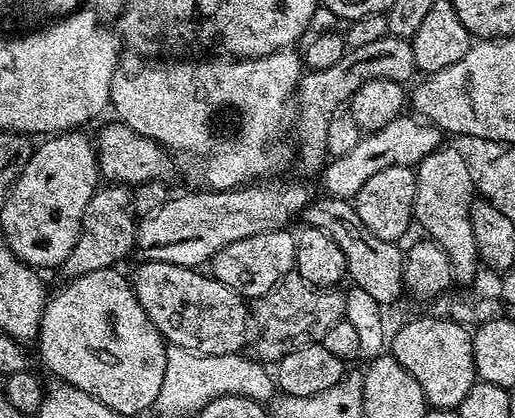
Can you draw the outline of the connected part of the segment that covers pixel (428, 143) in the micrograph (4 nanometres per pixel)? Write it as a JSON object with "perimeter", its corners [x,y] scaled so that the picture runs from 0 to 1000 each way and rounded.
{"perimeter":[[[779,278],[757,287],[750,306],[738,306],[709,318],[672,373],[645,378],[627,400],[629,455],[627,462],[641,474],[689,476],[693,459],[718,431],[718,421],[728,421],[742,411],[742,402],[765,402],[767,397],[814,397],[817,383],[835,373],[841,364],[854,356],[858,347],[858,316],[837,292],[817,287],[814,280]]]}

